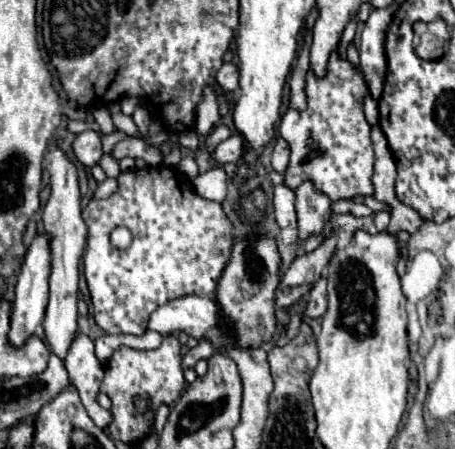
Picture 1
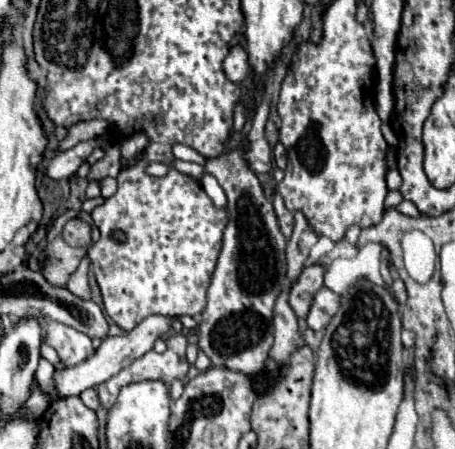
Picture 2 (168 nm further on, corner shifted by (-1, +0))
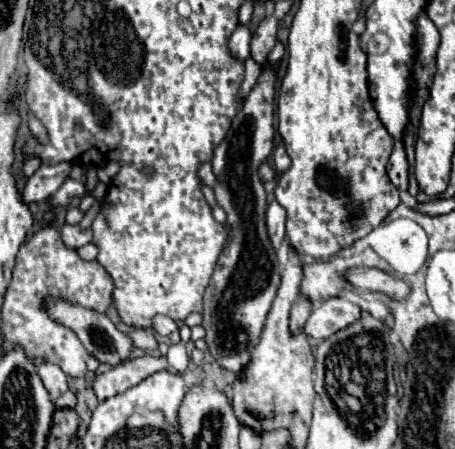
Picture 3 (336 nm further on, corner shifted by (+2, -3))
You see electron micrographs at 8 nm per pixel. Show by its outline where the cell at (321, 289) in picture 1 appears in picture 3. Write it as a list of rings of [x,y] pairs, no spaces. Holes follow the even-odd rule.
[[[331,297],[323,301],[307,319],[305,333],[315,339],[327,339],[335,335],[337,331],[349,327],[349,323],[355,323],[361,317],[361,307],[355,303],[349,303],[341,297]]]

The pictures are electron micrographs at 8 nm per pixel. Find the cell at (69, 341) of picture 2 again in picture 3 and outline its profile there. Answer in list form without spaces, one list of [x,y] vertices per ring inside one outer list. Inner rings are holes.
[[[47,225],[23,243],[17,253],[13,281],[5,293],[1,331],[13,345],[21,347],[29,359],[41,357],[61,367],[69,377],[85,377],[87,361],[91,357],[89,351],[69,327],[53,321],[47,313],[47,305],[57,299],[65,299],[93,311],[107,311],[113,305],[113,281],[99,261],[83,261],[75,249],[63,243],[59,229]]]

